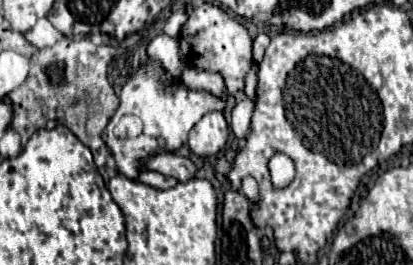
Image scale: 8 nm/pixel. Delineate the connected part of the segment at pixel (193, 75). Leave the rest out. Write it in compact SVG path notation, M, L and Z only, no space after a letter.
M186 66L183 70L183 76L181 76L183 84L185 86L191 86L191 90L207 90L215 96L223 98L227 102L224 115L229 122L231 119L231 111L236 104L230 103L225 93L225 82L223 82L223 76L221 74L213 74L213 72L207 72L207 70L197 70L193 66Z

